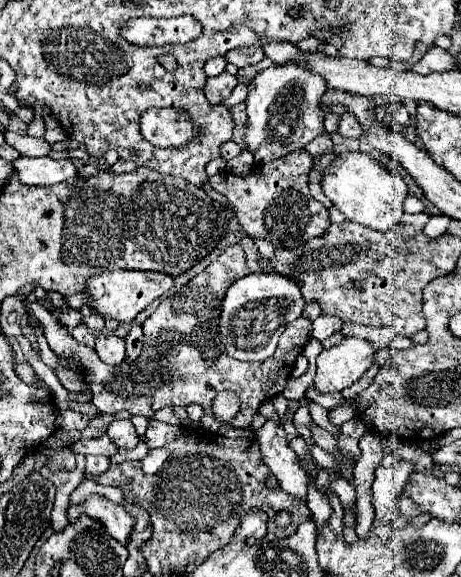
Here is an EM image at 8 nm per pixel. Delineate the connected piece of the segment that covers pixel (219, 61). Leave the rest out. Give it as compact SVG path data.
M217 56L205 64L205 72L207 74L221 74L225 70L225 66L227 66L227 60L223 56Z

